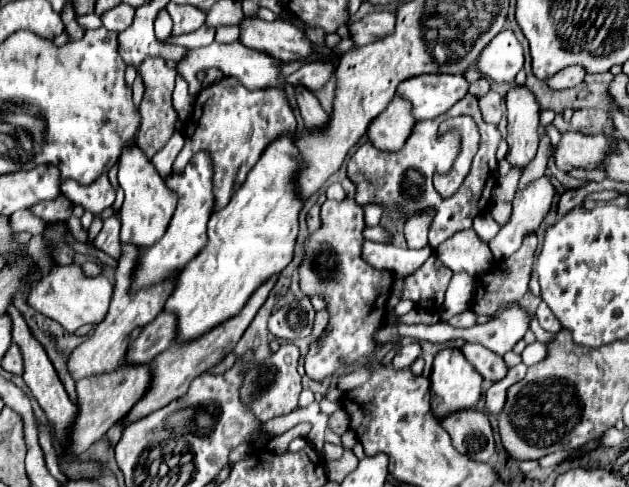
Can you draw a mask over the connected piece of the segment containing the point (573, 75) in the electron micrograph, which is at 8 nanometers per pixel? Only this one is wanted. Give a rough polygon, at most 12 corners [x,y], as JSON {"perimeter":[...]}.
{"perimeter":[[571,66],[547,84],[551,90],[565,90],[583,82],[585,70]]}

